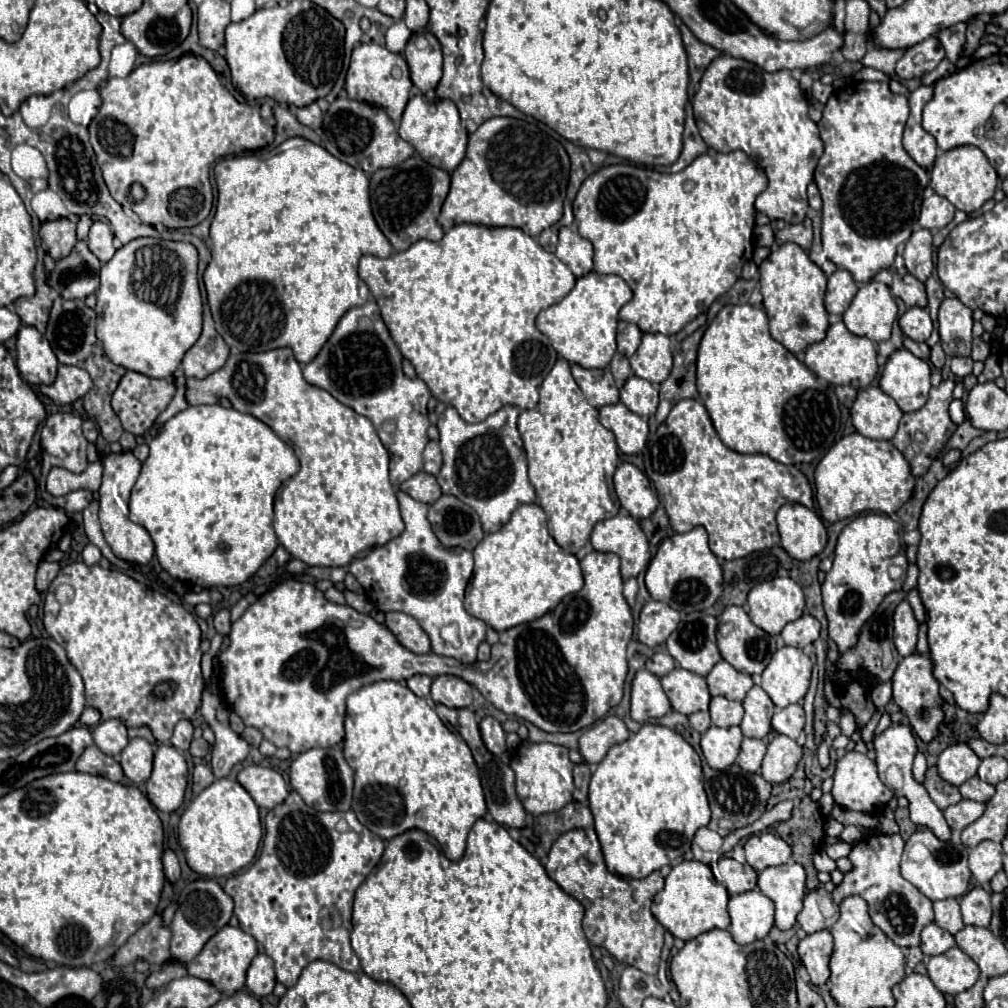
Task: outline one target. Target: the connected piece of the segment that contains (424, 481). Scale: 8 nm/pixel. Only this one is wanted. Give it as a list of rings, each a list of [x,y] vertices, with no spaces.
[[[421,471],[421,473],[413,475],[411,479],[407,479],[401,485],[401,491],[411,495],[415,501],[421,501],[421,503],[427,503],[427,505],[433,505],[443,495],[437,479],[429,473],[425,473],[425,471]]]

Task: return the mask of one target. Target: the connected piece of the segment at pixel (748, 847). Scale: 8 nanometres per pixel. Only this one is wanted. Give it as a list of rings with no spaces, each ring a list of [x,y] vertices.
[[[775,833],[751,835],[743,847],[745,847],[747,863],[755,871],[783,865],[791,859],[791,847],[781,837],[777,837]]]

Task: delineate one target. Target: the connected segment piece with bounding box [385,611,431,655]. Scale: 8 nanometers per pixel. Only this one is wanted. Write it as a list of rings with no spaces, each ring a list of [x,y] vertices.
[[[389,611],[385,613],[385,625],[393,631],[393,635],[399,639],[403,647],[417,655],[425,655],[431,651],[431,641],[427,633],[421,629],[421,625],[405,613],[399,611]]]

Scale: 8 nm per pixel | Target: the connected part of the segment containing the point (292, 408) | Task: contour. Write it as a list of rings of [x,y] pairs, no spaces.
[[[281,347],[281,349],[273,349],[273,351],[263,351],[263,353],[239,353],[239,351],[233,351],[233,353],[229,355],[227,363],[225,363],[221,369],[217,369],[215,373],[211,373],[211,375],[205,377],[205,379],[187,379],[187,381],[185,381],[185,387],[187,387],[185,399],[187,399],[189,405],[203,405],[203,403],[213,405],[213,403],[219,403],[221,397],[225,397],[225,399],[231,401],[233,409],[237,409],[237,411],[241,411],[241,413],[249,413],[249,415],[253,415],[255,419],[263,421],[267,427],[271,427],[271,429],[295,451],[295,455],[299,457],[299,461],[301,461],[299,473],[295,473],[293,477],[289,477],[287,481],[283,481],[283,485],[277,489],[277,495],[275,495],[275,523],[273,523],[279,543],[281,543],[295,559],[299,559],[299,561],[311,565],[311,567],[313,567],[313,565],[321,565],[321,567],[347,567],[357,555],[361,555],[361,553],[365,553],[365,551],[369,551],[369,549],[373,549],[373,547],[385,545],[389,539],[395,539],[395,537],[405,529],[403,519],[401,519],[401,515],[399,515],[399,503],[397,503],[395,491],[393,491],[393,487],[391,487],[391,483],[389,483],[389,469],[387,469],[387,467],[389,467],[389,453],[387,453],[387,449],[383,447],[383,443],[379,441],[373,423],[371,423],[367,417],[355,413],[351,407],[339,403],[339,401],[337,401],[331,393],[327,393],[325,389],[319,389],[319,387],[307,383],[307,381],[303,379],[303,375],[301,375],[301,365],[297,363],[297,359],[293,357],[293,351],[291,351],[289,347]]]

